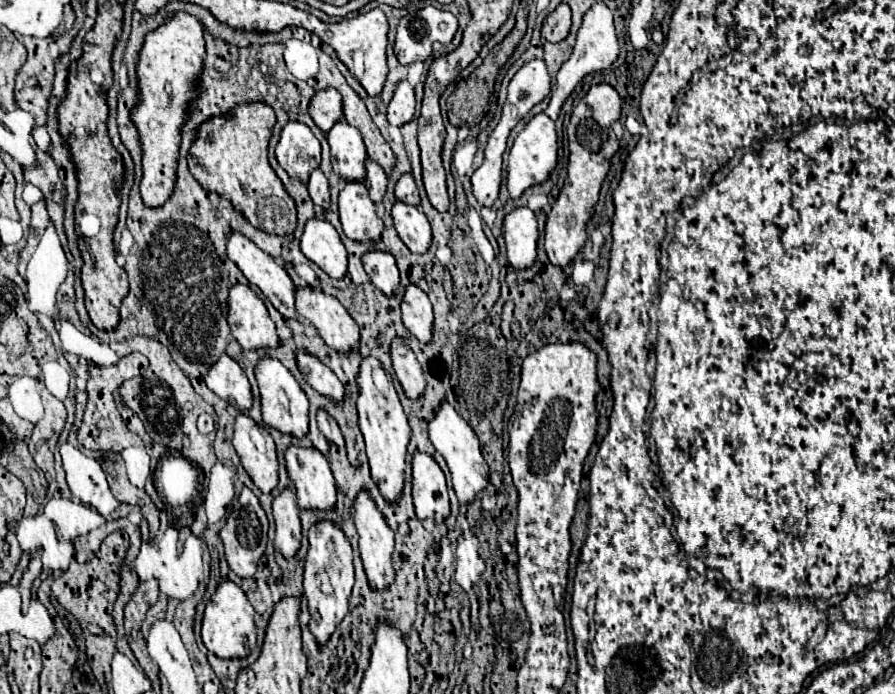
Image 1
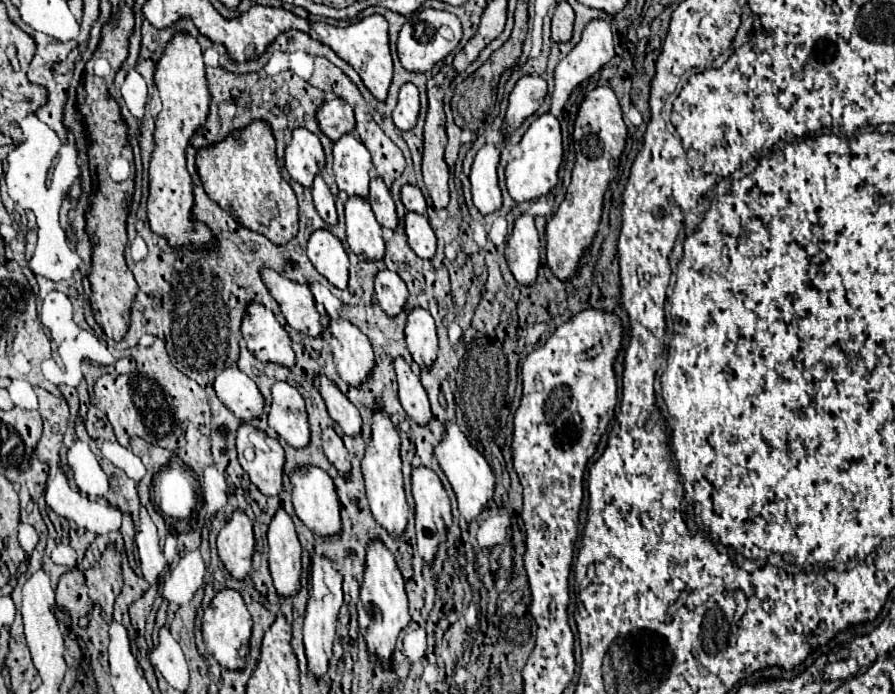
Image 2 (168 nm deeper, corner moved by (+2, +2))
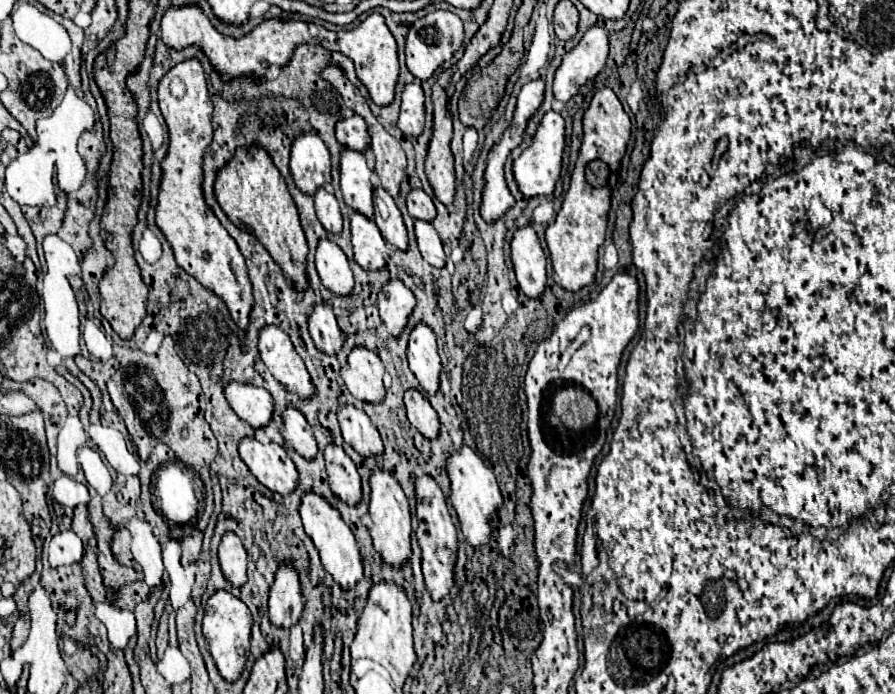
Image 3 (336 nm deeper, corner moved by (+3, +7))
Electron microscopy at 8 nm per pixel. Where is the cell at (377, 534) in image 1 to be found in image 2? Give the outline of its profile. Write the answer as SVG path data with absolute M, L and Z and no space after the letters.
M373 539L367 547L365 573L363 573L357 611L359 611L359 629L367 641L369 651L377 661L387 661L393 655L393 647L399 631L409 625L411 617L407 611L407 595L405 595L401 571L395 563L395 555L383 545L381 539Z

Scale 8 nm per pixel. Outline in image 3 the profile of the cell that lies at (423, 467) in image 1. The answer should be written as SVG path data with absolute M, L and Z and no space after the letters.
M420 476L416 480L416 516L418 516L418 530L416 538L422 548L422 572L426 580L426 588L430 590L430 596L434 602L442 600L450 588L454 586L454 564L456 564L456 552L458 552L458 538L456 538L456 526L452 524L452 516L446 508L446 498L436 482L428 476Z

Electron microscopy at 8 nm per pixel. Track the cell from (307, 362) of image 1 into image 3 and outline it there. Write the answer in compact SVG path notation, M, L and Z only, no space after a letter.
M348 404L340 408L338 418L340 418L340 428L346 444L350 444L364 458L382 456L384 446L378 428L370 422L370 418L362 410Z

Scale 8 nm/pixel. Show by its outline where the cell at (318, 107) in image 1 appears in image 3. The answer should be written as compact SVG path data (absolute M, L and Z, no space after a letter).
M356 114L352 118L346 118L344 122L336 124L336 138L342 146L356 150L356 152L364 152L370 146L366 122Z

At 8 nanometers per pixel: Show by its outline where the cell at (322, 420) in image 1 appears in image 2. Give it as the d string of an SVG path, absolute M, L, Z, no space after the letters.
M333 427L323 429L323 451L327 455L327 459L331 461L331 465L335 465L335 469L339 473L349 473L349 455L347 449L339 437L339 433Z

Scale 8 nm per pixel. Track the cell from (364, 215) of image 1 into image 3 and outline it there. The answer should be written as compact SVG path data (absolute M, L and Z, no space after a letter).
M362 214L352 216L352 246L354 260L364 270L382 270L388 262L386 242L378 230L378 226L364 218Z

